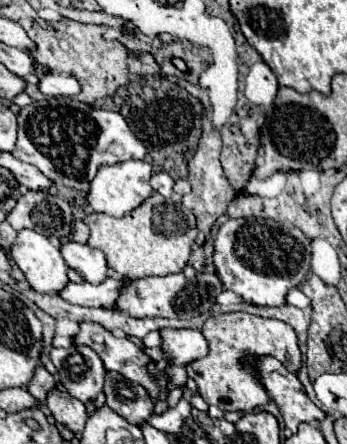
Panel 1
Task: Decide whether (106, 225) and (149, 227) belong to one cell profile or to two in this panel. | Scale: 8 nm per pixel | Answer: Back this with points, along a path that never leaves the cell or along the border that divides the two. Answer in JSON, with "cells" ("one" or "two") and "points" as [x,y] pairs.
{"cells":"one","points":[[128,227]]}

